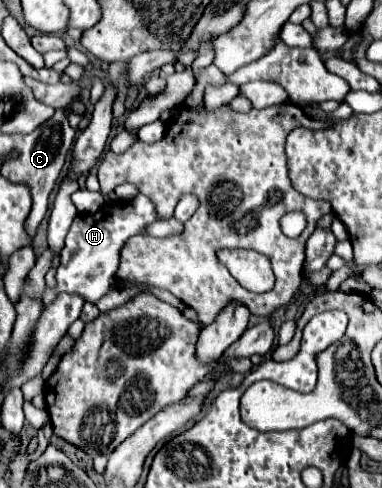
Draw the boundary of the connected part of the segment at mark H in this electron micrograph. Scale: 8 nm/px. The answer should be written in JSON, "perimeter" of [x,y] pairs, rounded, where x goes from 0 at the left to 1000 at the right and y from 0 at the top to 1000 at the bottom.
{"perimeter":[[[359,400],[343,416],[280,416],[243,441],[202,441],[170,486],[170,506],[160,514],[160,539],[144,564],[144,600],[207,600],[223,609],[223,617],[254,621],[264,605],[275,605],[291,592],[306,592],[301,555],[312,547],[312,514],[322,498],[338,486],[374,477],[380,461],[401,453],[411,453],[411,436],[395,408],[380,400]]]}

